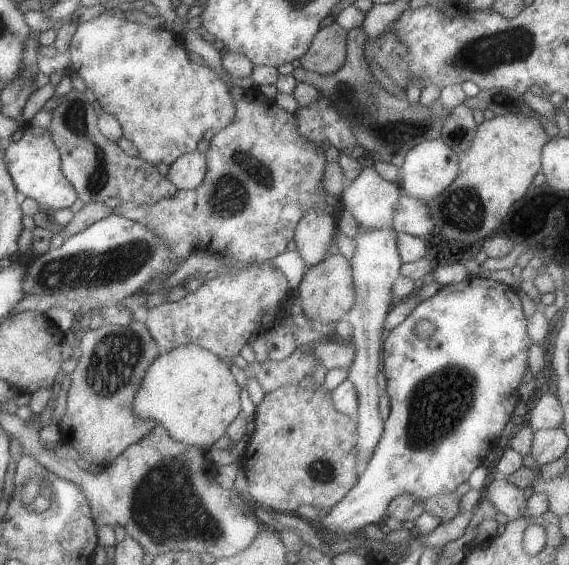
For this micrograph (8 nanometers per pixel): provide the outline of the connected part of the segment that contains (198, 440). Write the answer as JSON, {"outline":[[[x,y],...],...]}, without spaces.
{"outline":[[[184,344],[160,353],[149,365],[147,374],[141,382],[141,388],[134,396],[132,411],[137,418],[151,419],[157,425],[163,425],[175,440],[208,449],[225,434],[232,420],[235,420],[241,412],[240,389],[235,381],[235,376],[229,369],[228,361],[220,359],[216,354],[199,345]]]}

